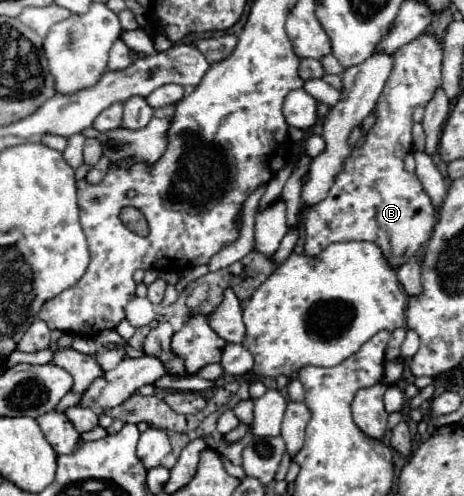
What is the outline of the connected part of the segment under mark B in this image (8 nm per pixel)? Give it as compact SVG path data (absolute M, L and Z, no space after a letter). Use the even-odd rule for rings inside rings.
M421 34L413 42L401 46L393 58L393 72L377 102L375 126L369 130L363 146L355 146L351 156L343 162L327 198L315 206L305 206L301 212L307 256L319 256L333 242L367 240L377 244L387 264L397 270L417 254L433 232L437 210L423 192L417 176L403 168L403 160L411 152L415 106L425 106L427 102L421 98L431 100L435 88L441 86L441 44L433 36Z

